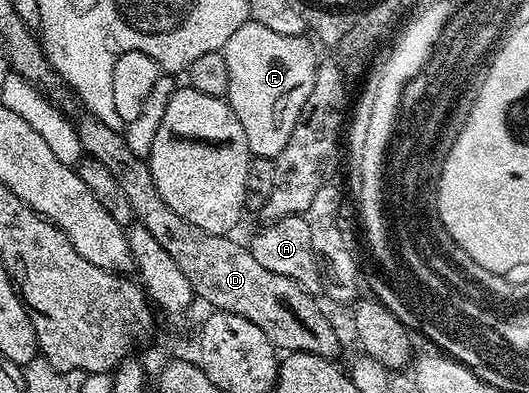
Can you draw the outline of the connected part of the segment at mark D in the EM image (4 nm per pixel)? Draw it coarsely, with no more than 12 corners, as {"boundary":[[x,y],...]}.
{"boundary":[[82,114],[75,139],[107,165],[210,308],[259,325],[278,352],[336,360],[314,296],[244,242],[191,225],[121,131]]}

